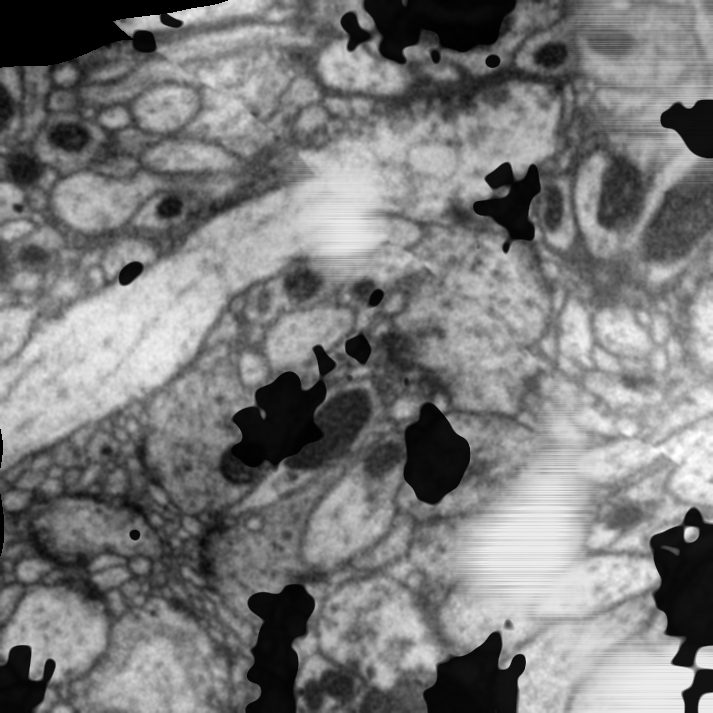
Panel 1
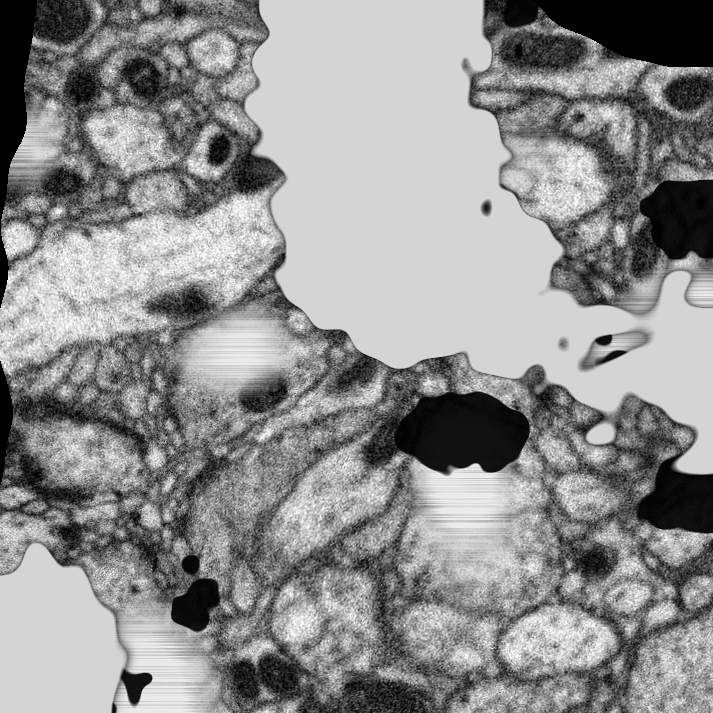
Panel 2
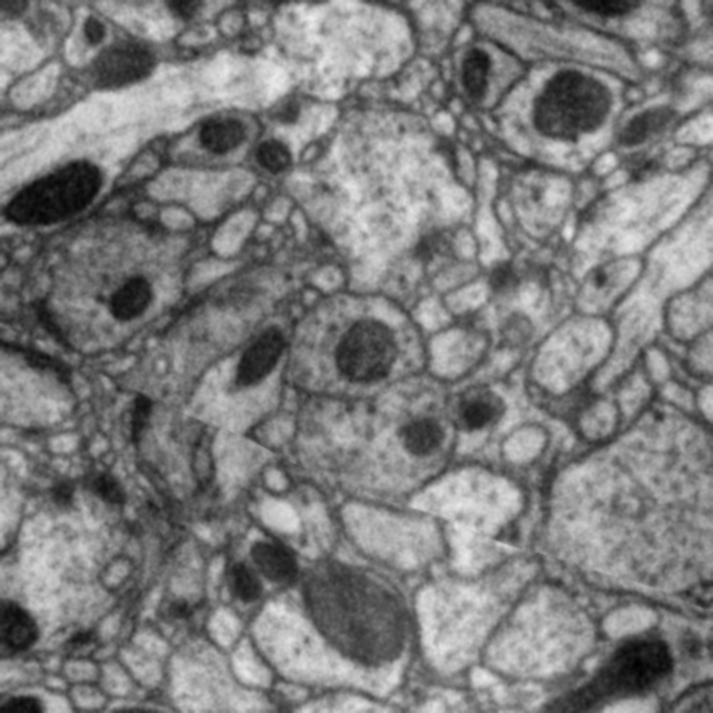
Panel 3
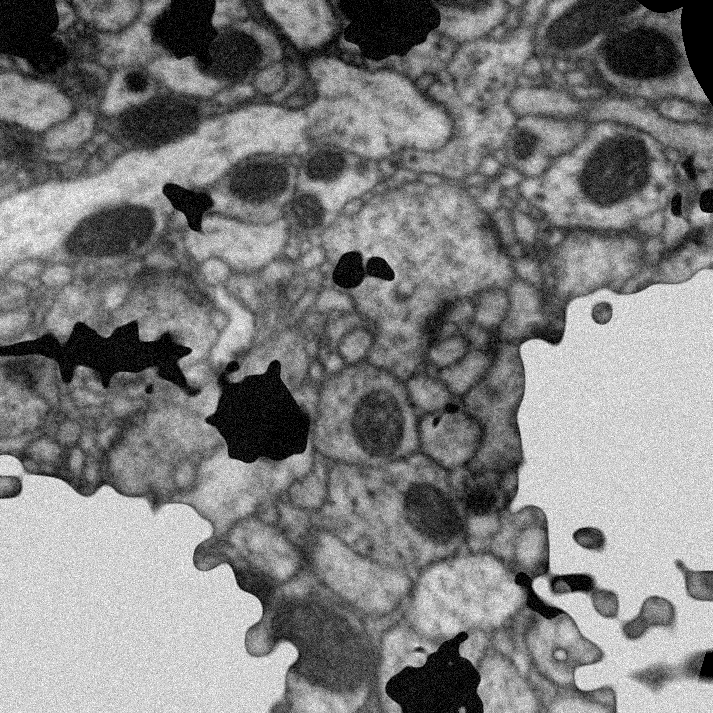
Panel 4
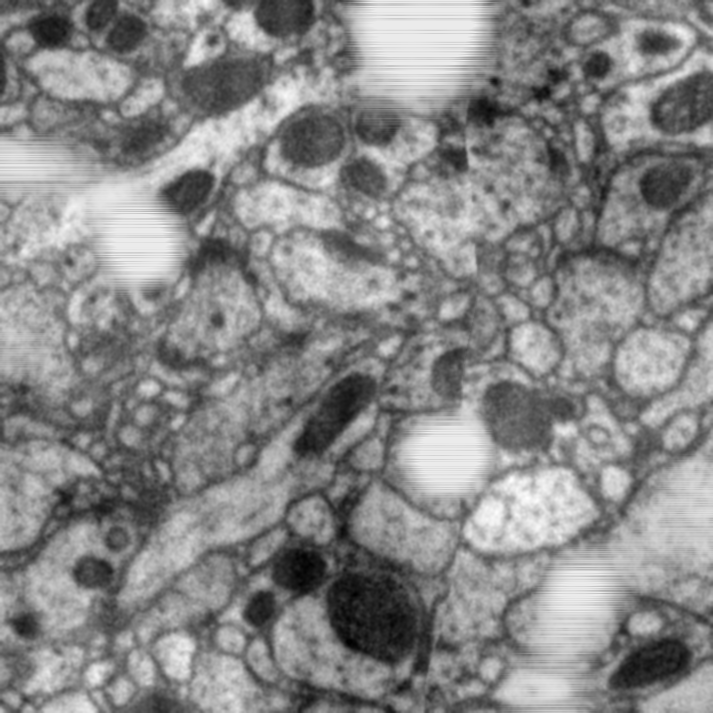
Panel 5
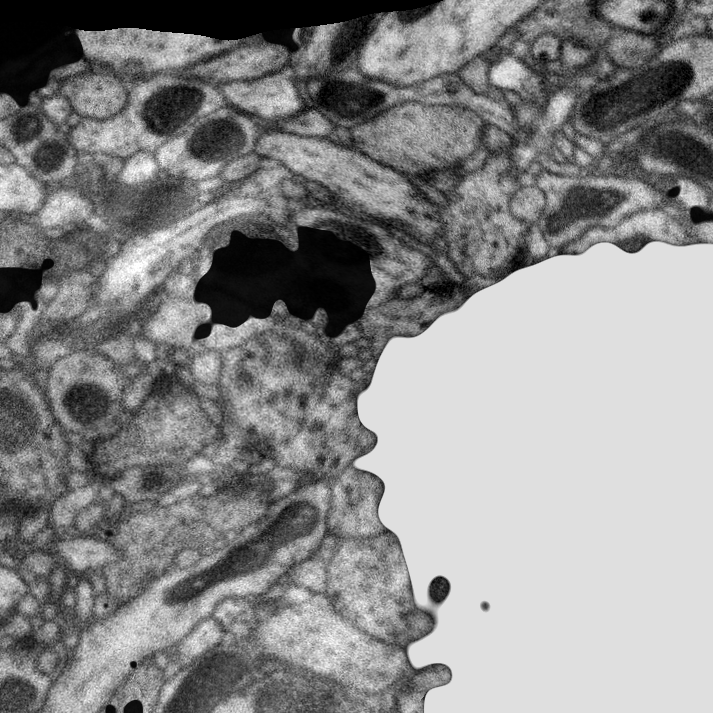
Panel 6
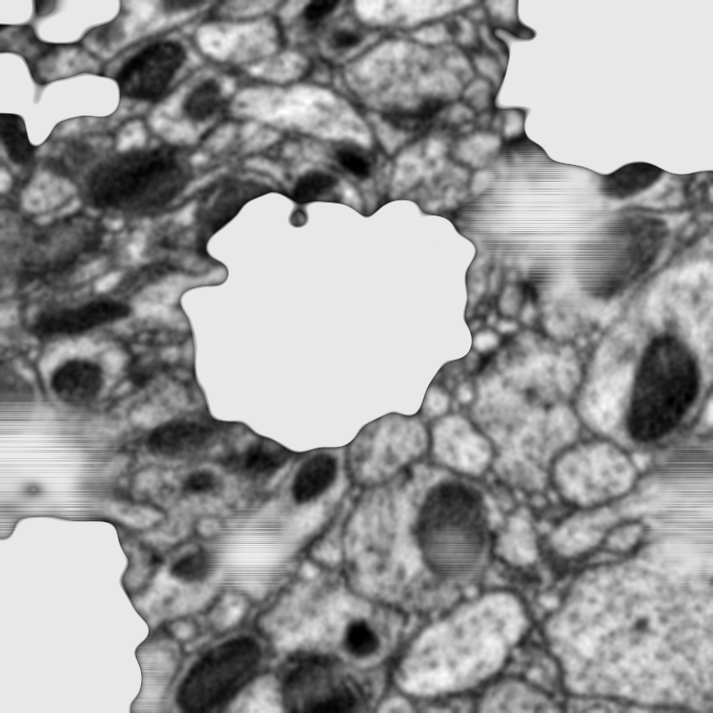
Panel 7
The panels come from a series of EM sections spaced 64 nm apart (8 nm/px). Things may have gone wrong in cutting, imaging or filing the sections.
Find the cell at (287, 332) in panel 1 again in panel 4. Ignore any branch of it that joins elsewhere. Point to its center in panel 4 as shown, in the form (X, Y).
(248, 247)

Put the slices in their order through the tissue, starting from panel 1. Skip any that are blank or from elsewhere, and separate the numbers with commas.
1, 2, 3, 4, 5, 6, 7

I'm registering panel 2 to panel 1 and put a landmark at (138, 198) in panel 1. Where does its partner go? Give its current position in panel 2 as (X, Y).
(182, 141)

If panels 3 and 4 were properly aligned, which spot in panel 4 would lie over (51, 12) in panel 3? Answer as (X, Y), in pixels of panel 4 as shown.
(86, 68)

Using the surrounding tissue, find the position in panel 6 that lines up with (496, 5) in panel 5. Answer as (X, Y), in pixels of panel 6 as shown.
(468, 176)

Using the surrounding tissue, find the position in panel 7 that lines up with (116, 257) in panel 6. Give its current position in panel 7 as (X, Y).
(109, 239)

